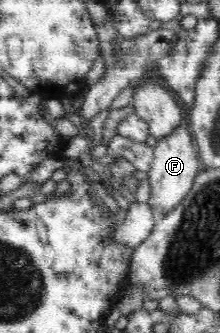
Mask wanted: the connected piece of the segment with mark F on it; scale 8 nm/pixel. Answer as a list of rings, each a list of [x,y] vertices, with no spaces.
[[[184,120],[179,126],[175,127],[173,134],[161,137],[155,144],[154,159],[148,171],[150,190],[148,205],[153,209],[156,219],[178,207],[188,192],[191,191],[198,173],[198,152],[194,149],[194,141],[189,132],[188,122]]]

